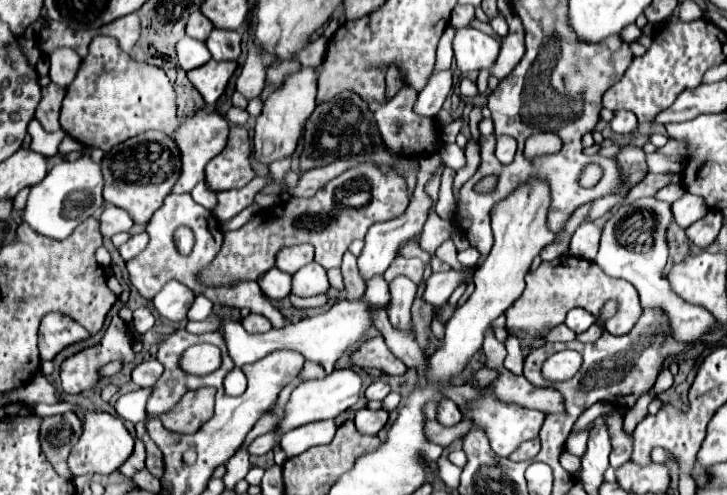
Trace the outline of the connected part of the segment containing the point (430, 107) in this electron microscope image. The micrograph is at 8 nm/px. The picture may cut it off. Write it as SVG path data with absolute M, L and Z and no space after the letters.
M450 70L434 72L418 96L418 102L414 106L416 112L422 116L430 116L430 118L436 116L448 96L450 88L452 88L452 72Z

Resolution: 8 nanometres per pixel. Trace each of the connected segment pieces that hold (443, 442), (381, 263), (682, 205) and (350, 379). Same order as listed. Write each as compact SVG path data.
M464 416L462 420L452 427L443 427L437 420L427 420L425 424L425 432L428 439L443 448L449 446L456 438L464 436L464 432L468 432L474 428L472 418Z
M432 154L432 156L424 156L420 160L420 172L418 172L418 186L414 190L414 200L410 202L410 206L406 208L406 212L394 220L388 220L388 222L382 222L382 224L374 224L368 234L366 234L366 246L364 250L360 252L358 256L358 270L360 270L360 276L364 282L368 282L372 276L380 276L386 272L386 268L390 266L392 258L396 256L398 248L402 242L410 240L410 238L416 238L420 232L422 232L422 224L426 222L426 216L428 216L428 210L430 210L430 204L432 200L428 198L428 194L424 192L424 184L430 180L430 176L436 172L436 168L442 164L440 160L440 154Z
M686 192L680 200L676 200L672 204L672 214L676 218L676 222L682 228L688 228L690 224L694 224L696 220L704 218L704 214L708 212L708 206L704 204L702 196L694 196L690 192Z
M346 368L346 370L334 370L332 374L328 374L322 380L306 380L302 384L298 384L292 390L292 396L284 408L284 418L278 424L278 428L282 432L288 432L292 428L298 428L302 424L308 422L316 422L316 420L326 420L326 418L336 418L342 412L346 412L348 408L352 408L362 396L362 378L358 372Z

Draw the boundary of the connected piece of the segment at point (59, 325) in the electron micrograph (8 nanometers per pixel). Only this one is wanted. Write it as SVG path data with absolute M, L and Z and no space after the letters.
M50 312L40 322L40 336L38 336L40 358L52 360L62 348L86 340L88 336L90 336L88 330L76 324L72 318L60 312Z

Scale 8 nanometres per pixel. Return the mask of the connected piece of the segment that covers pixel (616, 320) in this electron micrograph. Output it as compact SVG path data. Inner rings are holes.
M564 254L552 262L542 262L534 272L528 272L524 294L506 312L506 318L508 318L506 326L512 334L516 334L520 338L522 352L528 356L530 342L542 338L550 328L562 324L564 316L570 308L578 306L578 308L584 308L584 310L600 316L600 312L608 300L618 302L618 310L612 316L612 334L614 336L628 334L642 314L642 306L640 306L636 288L626 280L604 274L596 262Z

